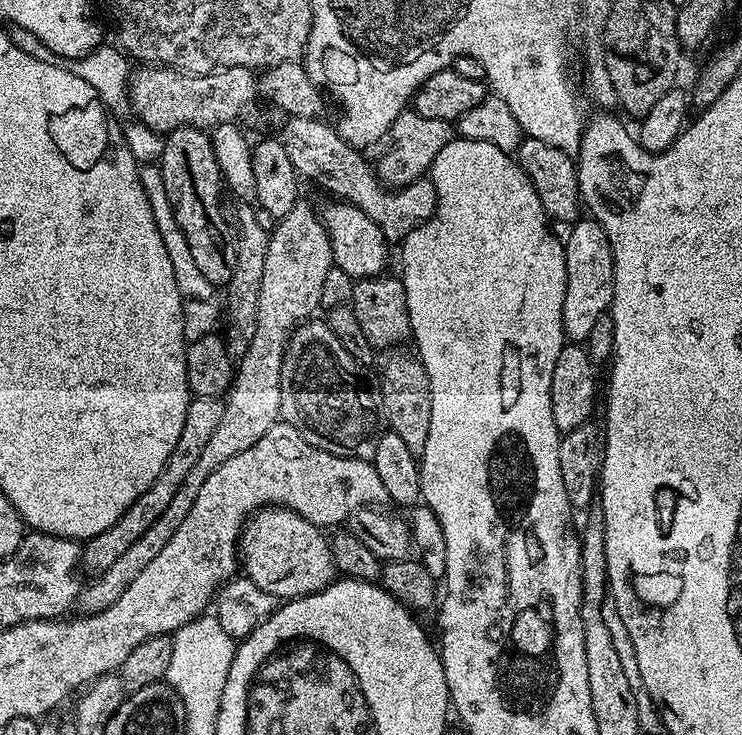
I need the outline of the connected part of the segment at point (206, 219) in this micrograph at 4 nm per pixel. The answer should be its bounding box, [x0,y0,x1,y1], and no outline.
[159,128,234,286]

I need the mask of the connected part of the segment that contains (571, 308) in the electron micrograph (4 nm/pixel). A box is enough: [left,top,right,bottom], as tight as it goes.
[562,218,614,342]

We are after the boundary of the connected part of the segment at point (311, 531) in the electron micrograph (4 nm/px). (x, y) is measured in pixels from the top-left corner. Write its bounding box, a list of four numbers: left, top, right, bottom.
[242,506,337,598]

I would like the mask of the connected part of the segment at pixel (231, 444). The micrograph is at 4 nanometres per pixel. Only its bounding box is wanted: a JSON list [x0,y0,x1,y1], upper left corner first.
[75,202,334,614]

